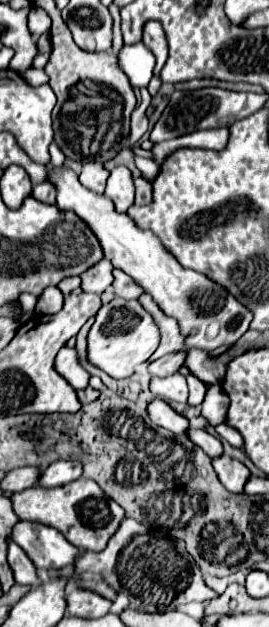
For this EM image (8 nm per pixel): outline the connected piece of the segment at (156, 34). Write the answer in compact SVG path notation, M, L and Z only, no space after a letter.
M148 21L144 25L144 31L142 31L142 43L154 53L154 57L156 57L154 73L158 75L160 69L164 67L164 63L166 63L166 57L168 57L168 45L166 45L166 37L164 37L162 25L154 23L154 21Z

